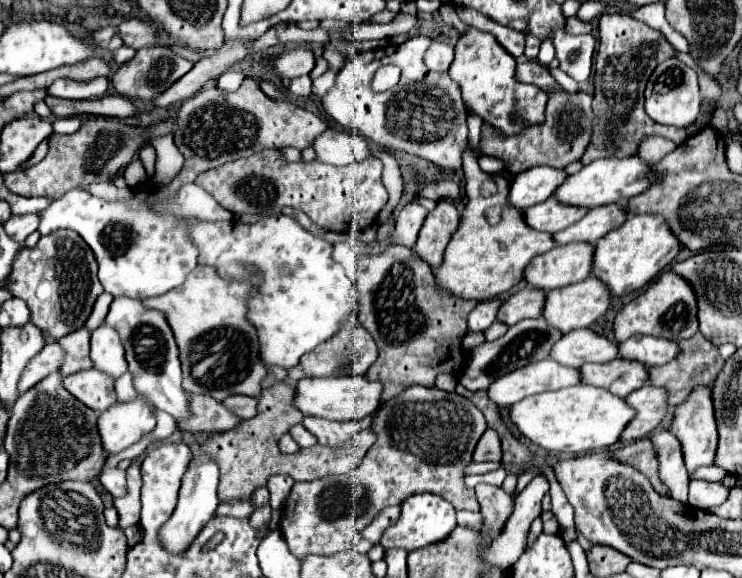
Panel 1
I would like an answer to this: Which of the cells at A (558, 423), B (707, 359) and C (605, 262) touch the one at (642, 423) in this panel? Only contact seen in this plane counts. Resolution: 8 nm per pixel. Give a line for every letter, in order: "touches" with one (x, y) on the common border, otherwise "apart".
A: touches (632, 417)
B: touches (663, 387)
C: apart

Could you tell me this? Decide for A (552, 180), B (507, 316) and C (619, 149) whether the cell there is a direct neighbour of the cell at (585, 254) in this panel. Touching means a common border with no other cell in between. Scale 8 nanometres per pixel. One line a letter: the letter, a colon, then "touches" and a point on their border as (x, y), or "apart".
A: apart
B: touches (537, 287)
C: apart

